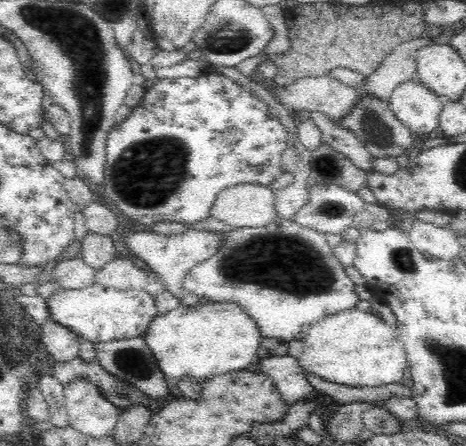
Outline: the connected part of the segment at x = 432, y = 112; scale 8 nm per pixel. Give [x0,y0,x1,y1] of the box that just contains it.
[389,79,444,138]

